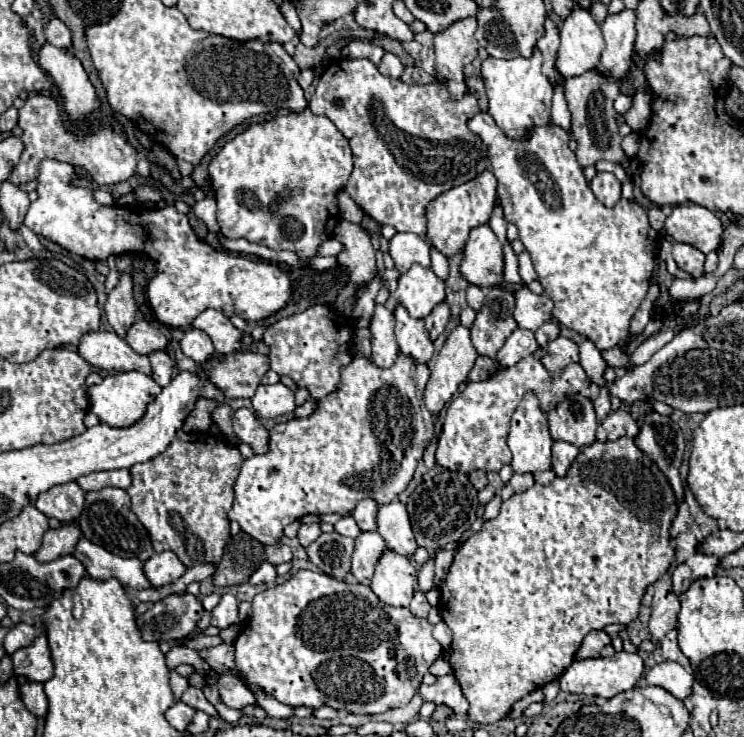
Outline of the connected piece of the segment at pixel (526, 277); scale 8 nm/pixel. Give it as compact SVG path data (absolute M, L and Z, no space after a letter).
M522 252L522 254L518 256L518 274L520 274L520 278L524 280L524 284L530 284L532 280L538 278L538 274L536 274L536 270L534 270L534 266L532 266L532 260L530 260L530 256L528 256L528 252Z

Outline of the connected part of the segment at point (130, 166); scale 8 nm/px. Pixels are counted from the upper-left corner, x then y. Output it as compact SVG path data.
M42 94L30 96L26 100L24 108L20 108L18 126L22 128L20 138L22 138L26 148L22 152L20 164L14 168L14 172L10 176L12 184L22 184L22 182L34 180L36 178L36 166L44 158L68 162L72 166L82 166L92 174L92 178L98 184L106 184L106 186L126 182L128 178L132 178L136 174L138 152L128 144L128 140L124 136L114 134L114 130L106 128L106 126L98 126L90 132L74 130L72 124L68 124L68 120L64 118L60 104L50 96L42 96Z

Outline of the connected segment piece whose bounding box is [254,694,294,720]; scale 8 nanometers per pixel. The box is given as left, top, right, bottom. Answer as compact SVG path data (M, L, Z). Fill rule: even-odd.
M254 694L254 696L258 700L258 704L260 704L260 708L264 708L268 716L282 718L282 720L288 720L288 718L294 716L294 710L290 706L286 706L282 702L276 702L274 698L268 698L266 694Z

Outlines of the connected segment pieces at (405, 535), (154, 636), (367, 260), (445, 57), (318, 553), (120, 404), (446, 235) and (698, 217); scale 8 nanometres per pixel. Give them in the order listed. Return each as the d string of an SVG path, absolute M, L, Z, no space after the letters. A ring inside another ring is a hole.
M394 500L378 510L378 534L386 540L386 546L402 556L412 556L418 548L410 526L408 512L402 502Z
M170 594L136 616L146 642L174 642L186 638L202 618L204 608L192 594Z
M342 220L340 226L336 226L334 238L346 246L346 250L338 256L338 262L348 270L350 282L356 286L368 284L376 274L376 258L370 236L360 228L360 224Z
M464 18L434 34L434 76L438 82L444 80L444 86L450 92L452 100L460 100L466 94L462 70L478 56L478 42L474 38L476 28L476 18Z
M338 532L320 534L320 538L306 548L310 562L316 564L324 574L338 580L344 580L348 576L352 550L354 550L354 540Z
M120 372L120 374L110 374L106 376L100 384L94 384L88 388L88 402L90 402L90 412L94 412L100 422L114 426L114 428L124 428L136 424L144 412L146 406L160 394L160 386L146 374L142 372Z
M484 170L476 178L472 178L466 184L460 184L444 194L440 194L436 200L430 202L426 208L426 220L428 220L428 242L440 250L444 256L452 256L458 250L464 248L464 242L468 240L468 234L472 228L488 224L492 208L496 204L496 178L490 170Z
M700 204L674 206L672 214L664 222L664 228L676 242L690 244L704 254L720 248L724 232L720 218Z

